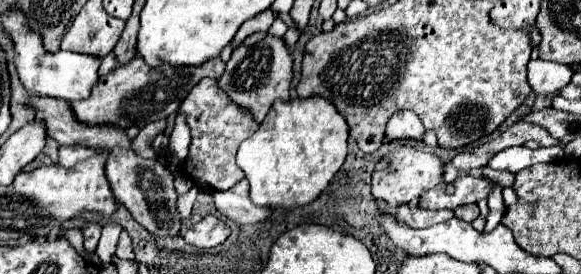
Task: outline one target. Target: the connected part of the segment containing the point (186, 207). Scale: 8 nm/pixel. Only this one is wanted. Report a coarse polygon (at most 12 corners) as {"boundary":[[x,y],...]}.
{"boundary":[[194,185],[178,196],[176,210],[182,219],[191,216],[200,190]]}

